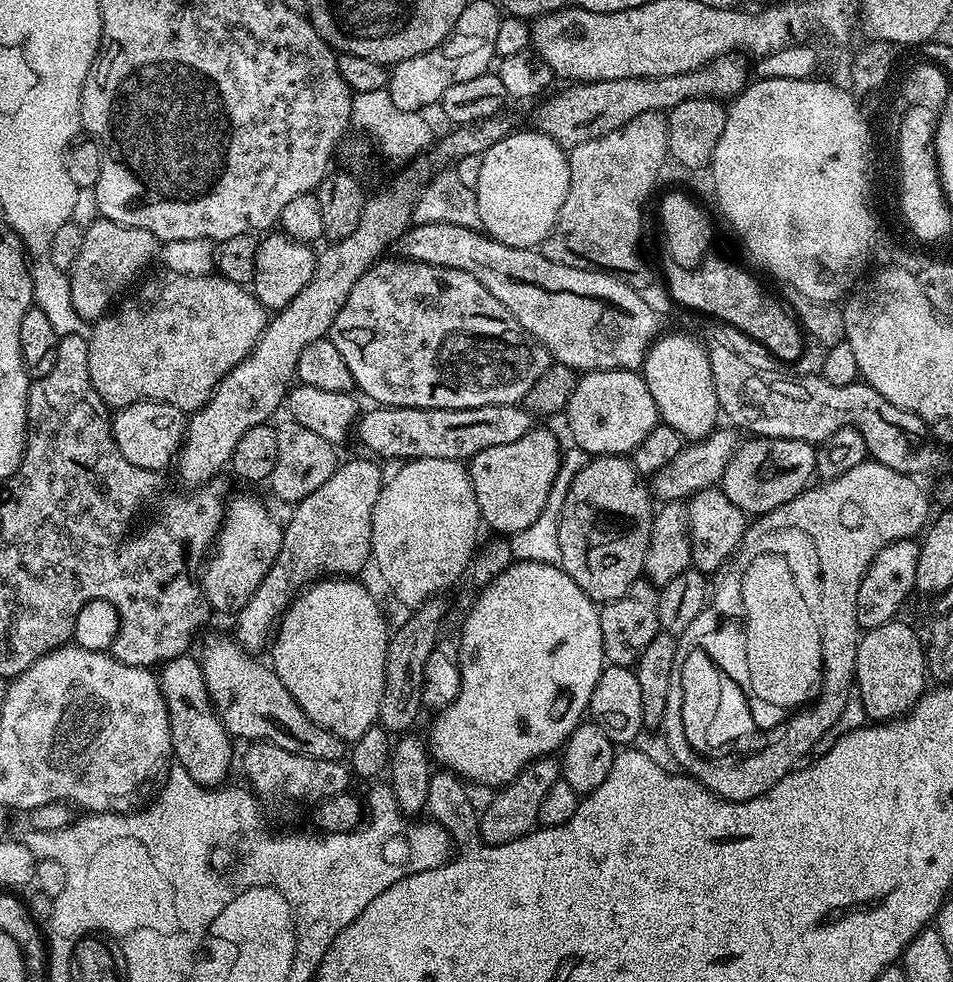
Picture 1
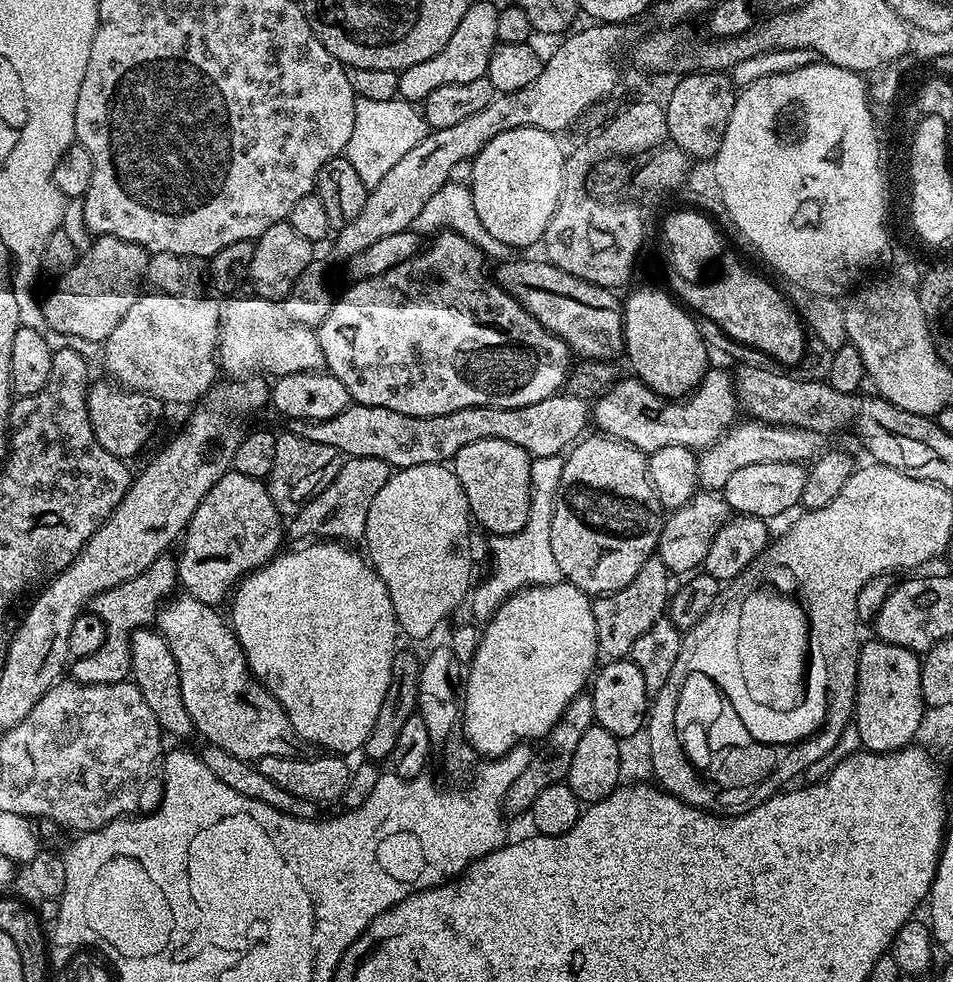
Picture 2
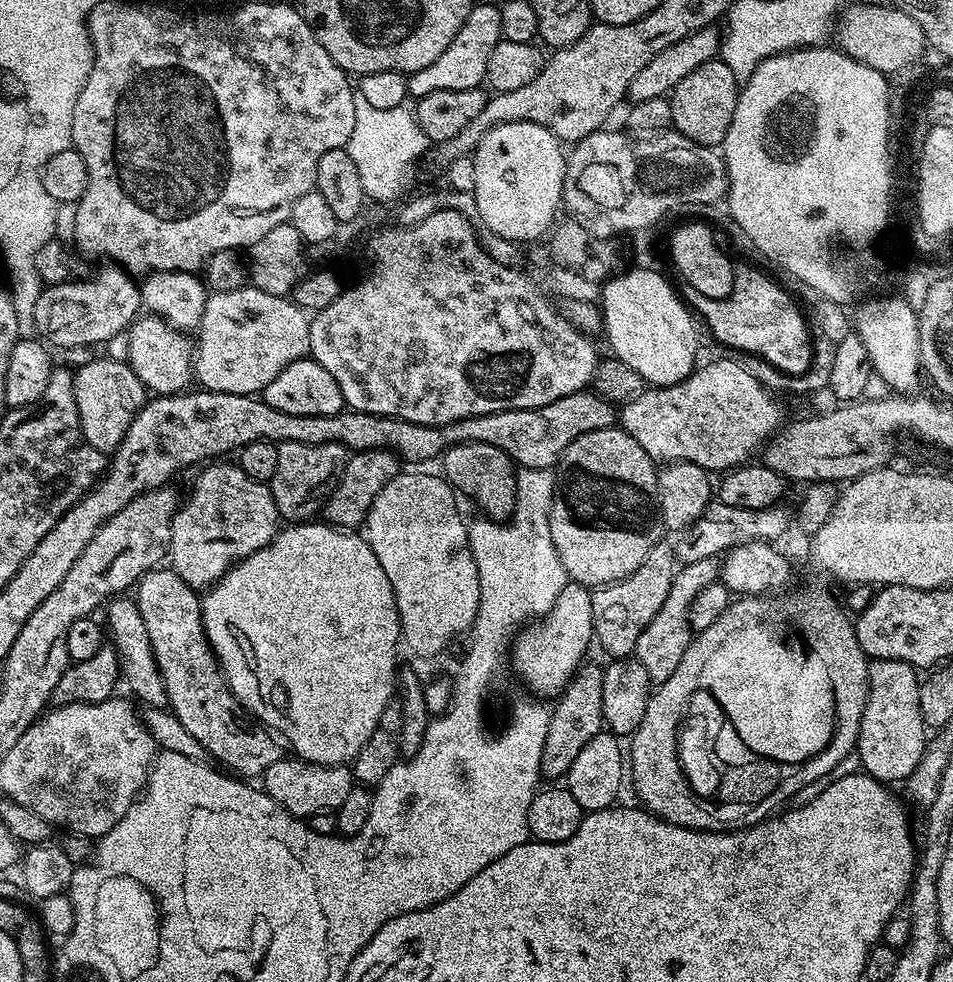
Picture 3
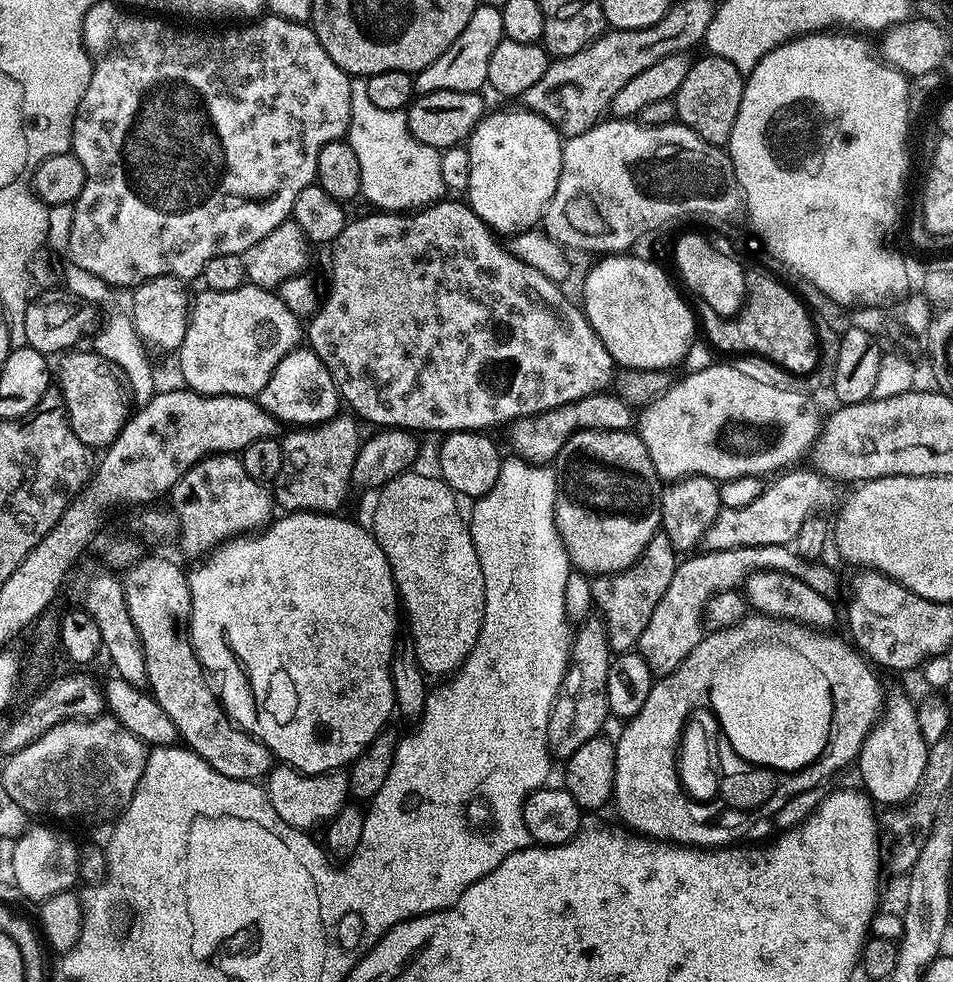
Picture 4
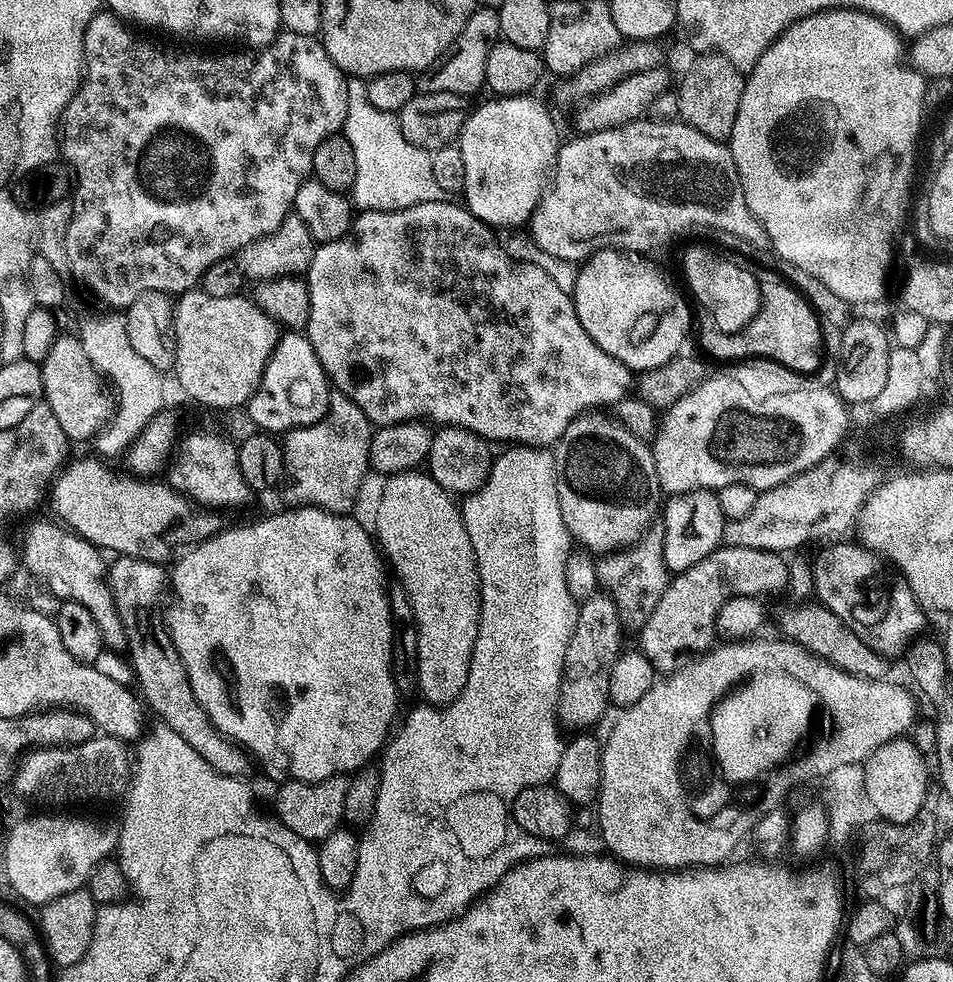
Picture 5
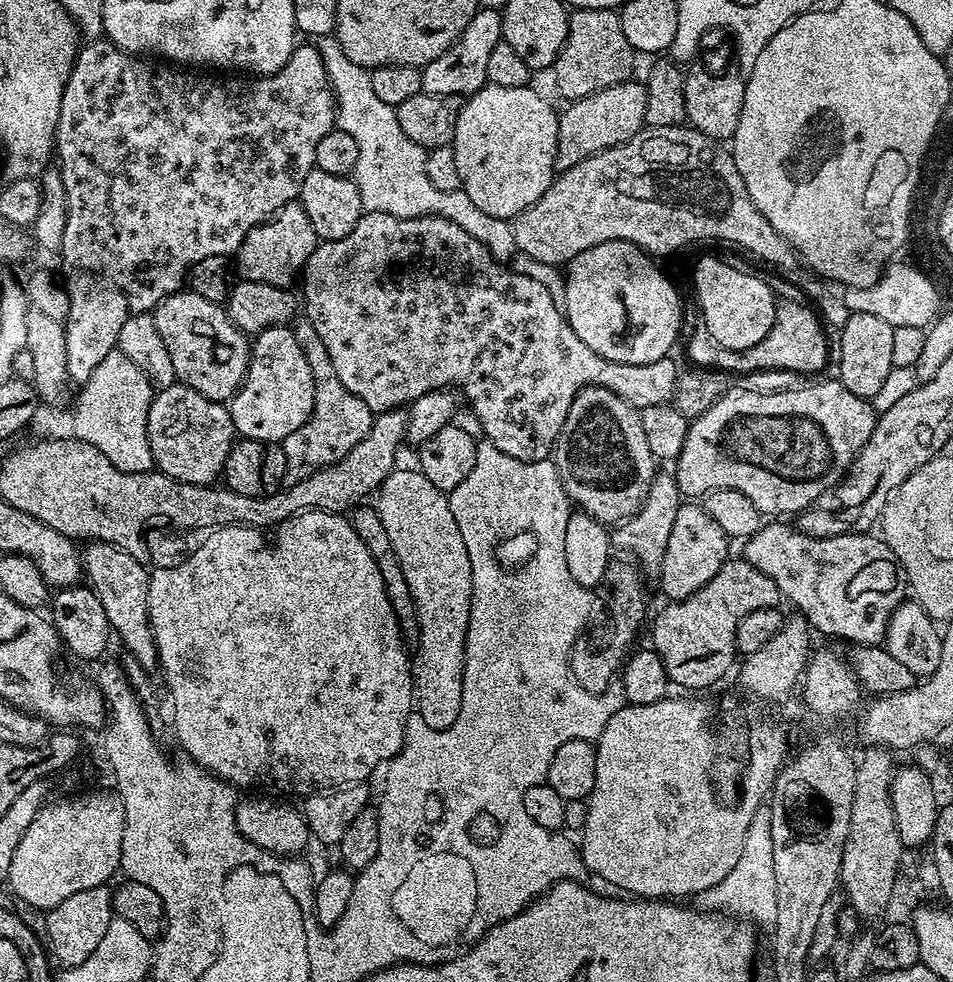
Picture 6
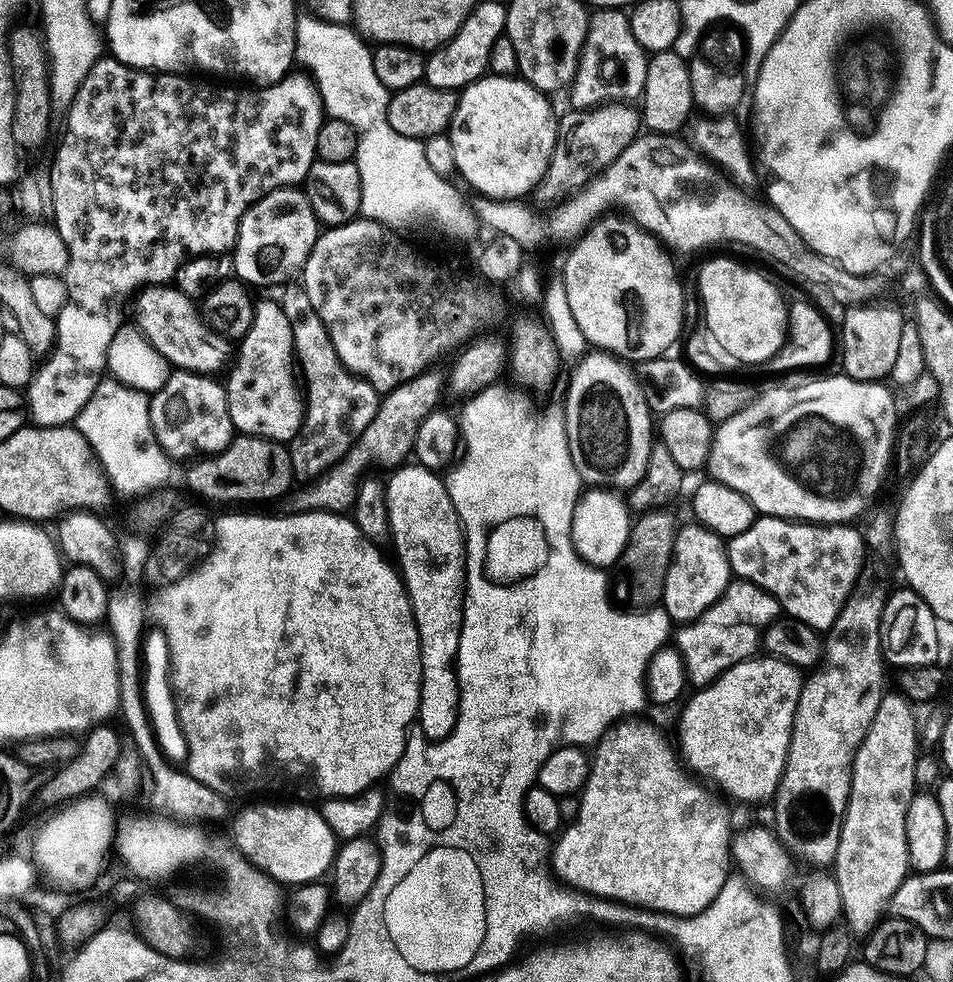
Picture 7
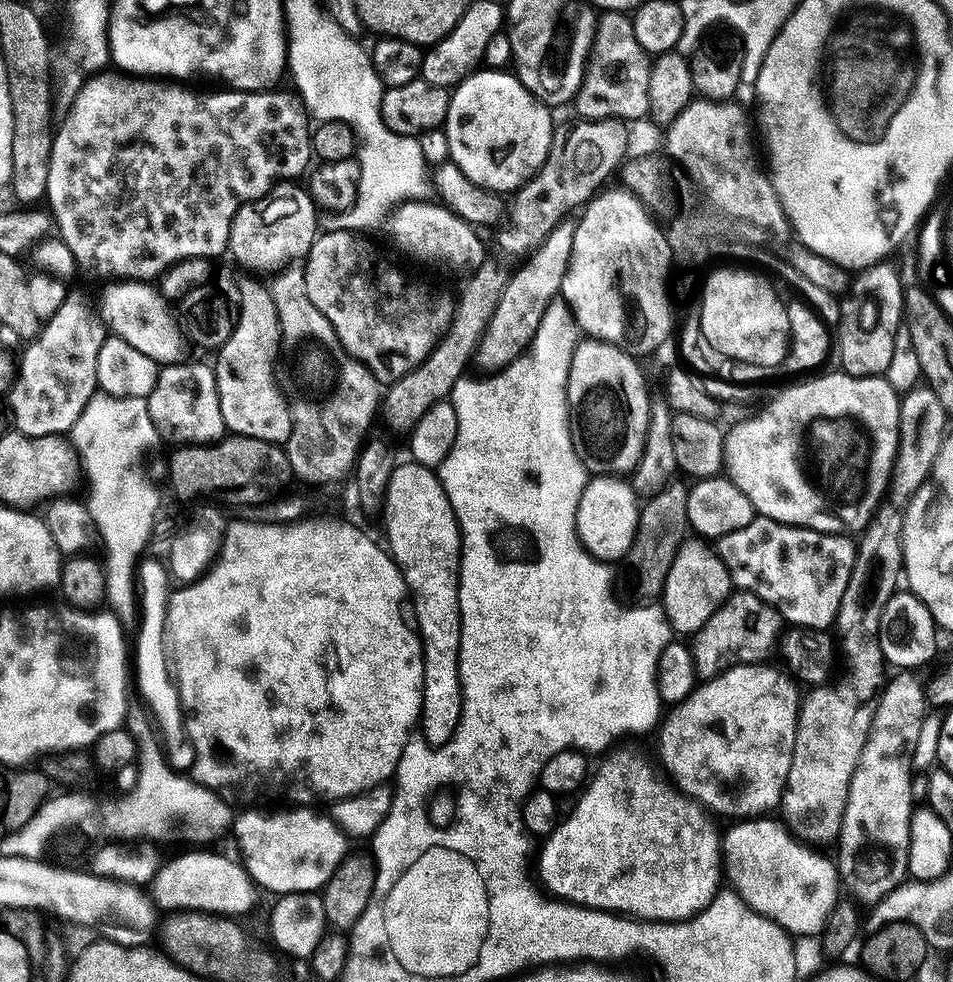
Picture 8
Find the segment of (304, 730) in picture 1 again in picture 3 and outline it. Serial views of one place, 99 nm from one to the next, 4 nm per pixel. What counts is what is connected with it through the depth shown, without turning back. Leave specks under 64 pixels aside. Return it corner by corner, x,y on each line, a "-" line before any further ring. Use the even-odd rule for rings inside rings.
157,566
135,585
134,599
162,674
170,711
202,742
217,765
225,764
220,766
240,778
263,777
264,771
278,759
278,752
268,741
269,729
252,724
235,694
224,685
226,680
216,653
204,632
202,600
197,589
182,582
171,567

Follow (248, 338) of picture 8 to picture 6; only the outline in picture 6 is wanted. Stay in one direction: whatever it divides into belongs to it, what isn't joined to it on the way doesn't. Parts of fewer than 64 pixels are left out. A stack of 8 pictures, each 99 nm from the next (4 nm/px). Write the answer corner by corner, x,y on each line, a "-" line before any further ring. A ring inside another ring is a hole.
291,327
266,328
251,341
250,355
248,357
248,373
245,374
243,382
240,383
240,389
233,394
230,403
227,405
227,410
232,416
237,437
266,442
267,444
280,444
290,434
294,434
294,430
298,430
308,421
310,414
314,410
314,374
310,374
310,362
306,362
306,354
302,354
302,346
298,346
298,338

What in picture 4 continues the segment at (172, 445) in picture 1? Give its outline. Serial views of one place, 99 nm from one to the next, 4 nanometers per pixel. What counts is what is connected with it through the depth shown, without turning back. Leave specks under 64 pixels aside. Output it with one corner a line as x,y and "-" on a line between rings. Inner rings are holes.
69,350
59,357
60,365
55,365
54,380
64,400
64,409
68,412
68,424
78,434
78,438
90,450
103,450
118,438
128,421
129,393
118,375
117,369
102,358
96,351
80,352

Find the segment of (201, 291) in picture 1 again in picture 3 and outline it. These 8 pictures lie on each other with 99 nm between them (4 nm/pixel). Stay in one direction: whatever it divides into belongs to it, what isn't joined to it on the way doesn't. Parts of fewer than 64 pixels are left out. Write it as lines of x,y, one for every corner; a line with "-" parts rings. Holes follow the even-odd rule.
144,314
127,329
126,363
152,394
179,394
194,380
194,344
183,331
172,328
158,316
-
144,316
144,317
143,317

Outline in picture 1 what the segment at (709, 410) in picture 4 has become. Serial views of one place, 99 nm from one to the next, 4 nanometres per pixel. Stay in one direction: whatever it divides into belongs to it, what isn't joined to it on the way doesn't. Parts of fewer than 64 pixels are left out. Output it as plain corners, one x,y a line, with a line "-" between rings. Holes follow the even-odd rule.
606,368
583,373
575,386
574,394
570,394
566,417
568,428
572,431
572,440
589,457
624,456
630,454
643,442
646,434
661,423
660,412
654,406
654,398
650,398
650,390
646,386
643,375
636,370
623,368

